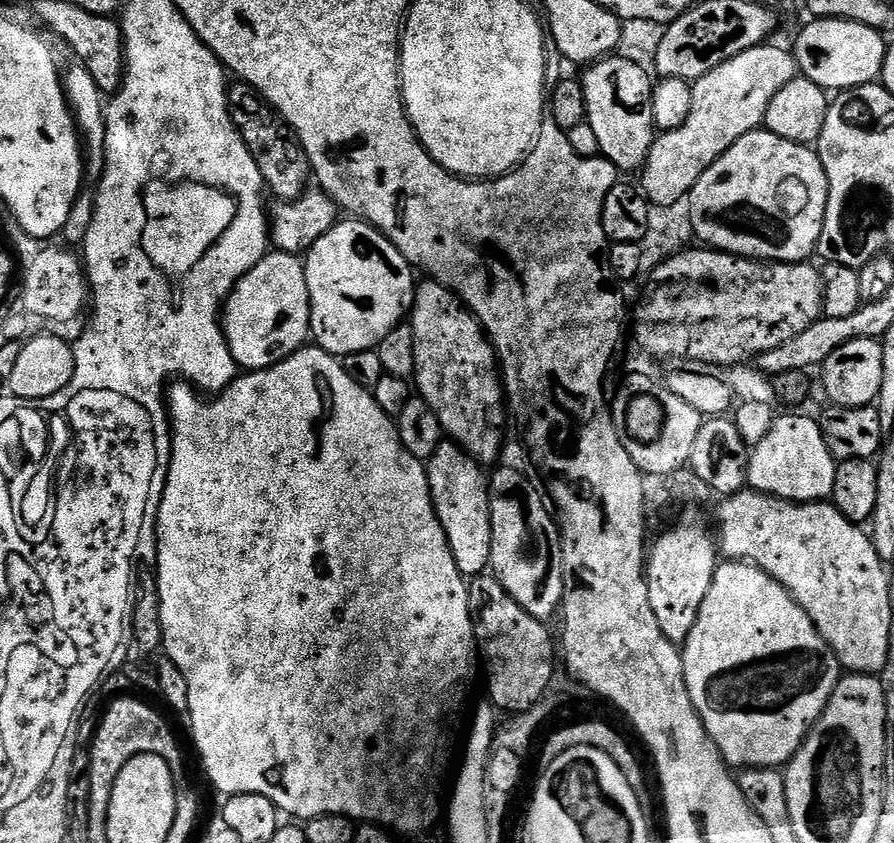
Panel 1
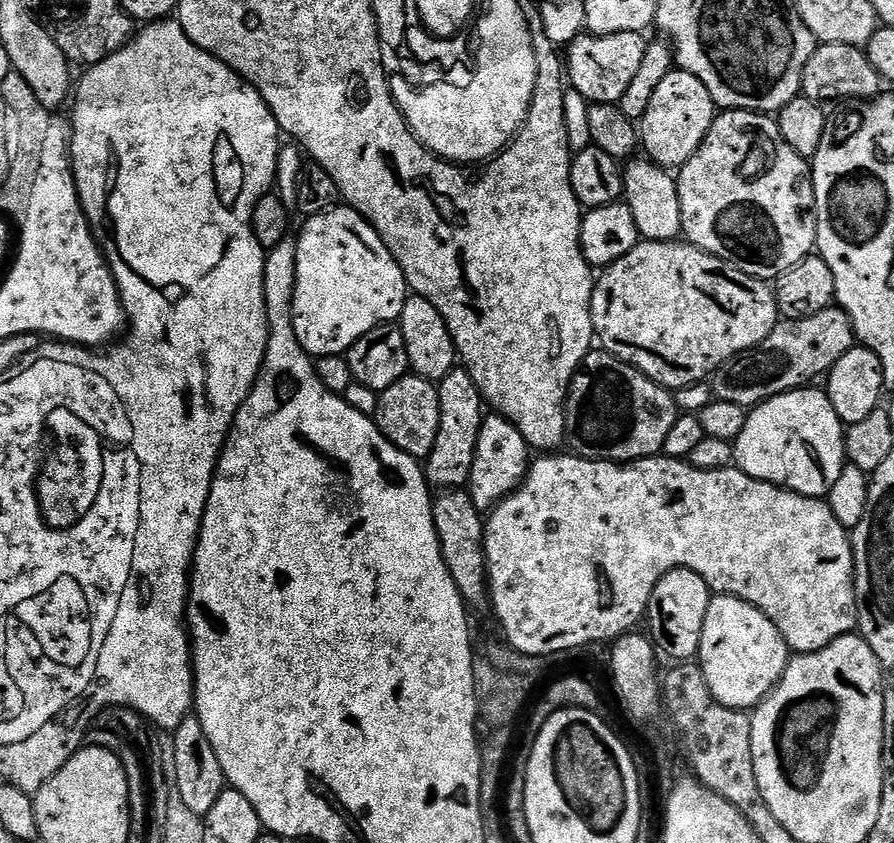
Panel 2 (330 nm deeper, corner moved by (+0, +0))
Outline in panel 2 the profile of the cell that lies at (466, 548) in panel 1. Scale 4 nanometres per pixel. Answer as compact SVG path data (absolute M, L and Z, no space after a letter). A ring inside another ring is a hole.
M454 370L449 376L439 381L440 389L440 430L438 442L426 461L426 475L428 483L436 490L460 490L471 481L472 467L476 461L476 447L478 446L480 431L484 426L486 415L486 401L480 395L478 386L472 380L471 374L466 370Z

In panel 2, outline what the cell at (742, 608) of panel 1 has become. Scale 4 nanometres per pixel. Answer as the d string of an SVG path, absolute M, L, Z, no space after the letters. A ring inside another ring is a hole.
M713 595L702 628L698 667L710 686L710 694L722 706L741 710L761 707L790 667L788 656L788 644L766 614L737 596Z

